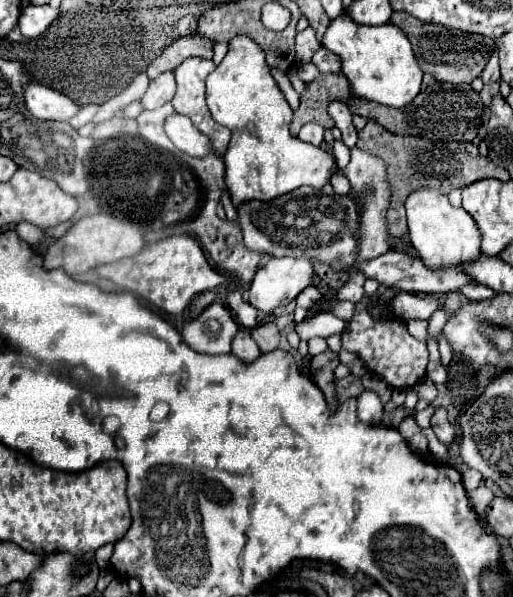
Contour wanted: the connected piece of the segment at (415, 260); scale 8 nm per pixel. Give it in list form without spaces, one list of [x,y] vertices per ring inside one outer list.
[[[389,250],[387,254],[365,260],[359,266],[355,266],[355,270],[361,272],[365,278],[377,280],[383,286],[393,286],[393,288],[397,288],[401,292],[409,292],[409,294],[415,294],[415,292],[445,294],[449,290],[459,290],[461,286],[471,282],[465,274],[461,274],[457,270],[435,270],[433,272],[433,270],[425,268],[425,264],[421,262],[421,256],[417,252],[399,252],[399,250]]]

